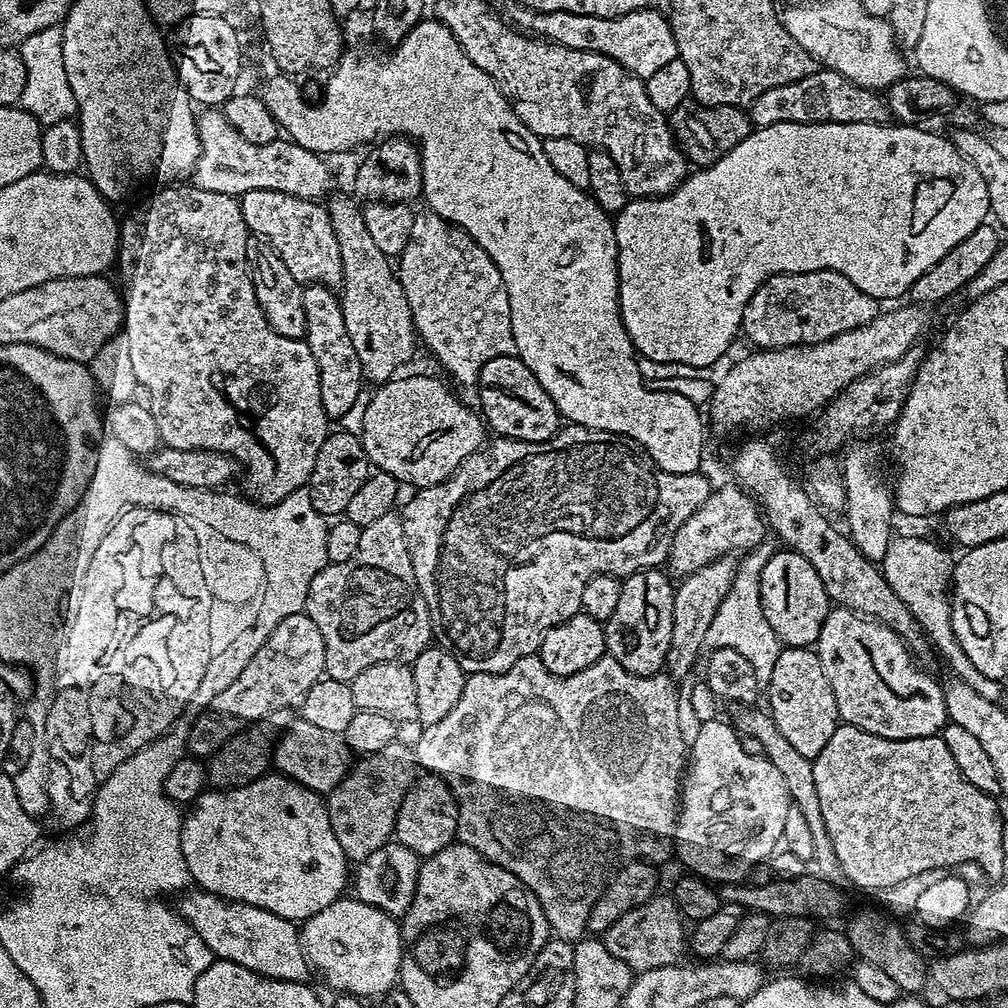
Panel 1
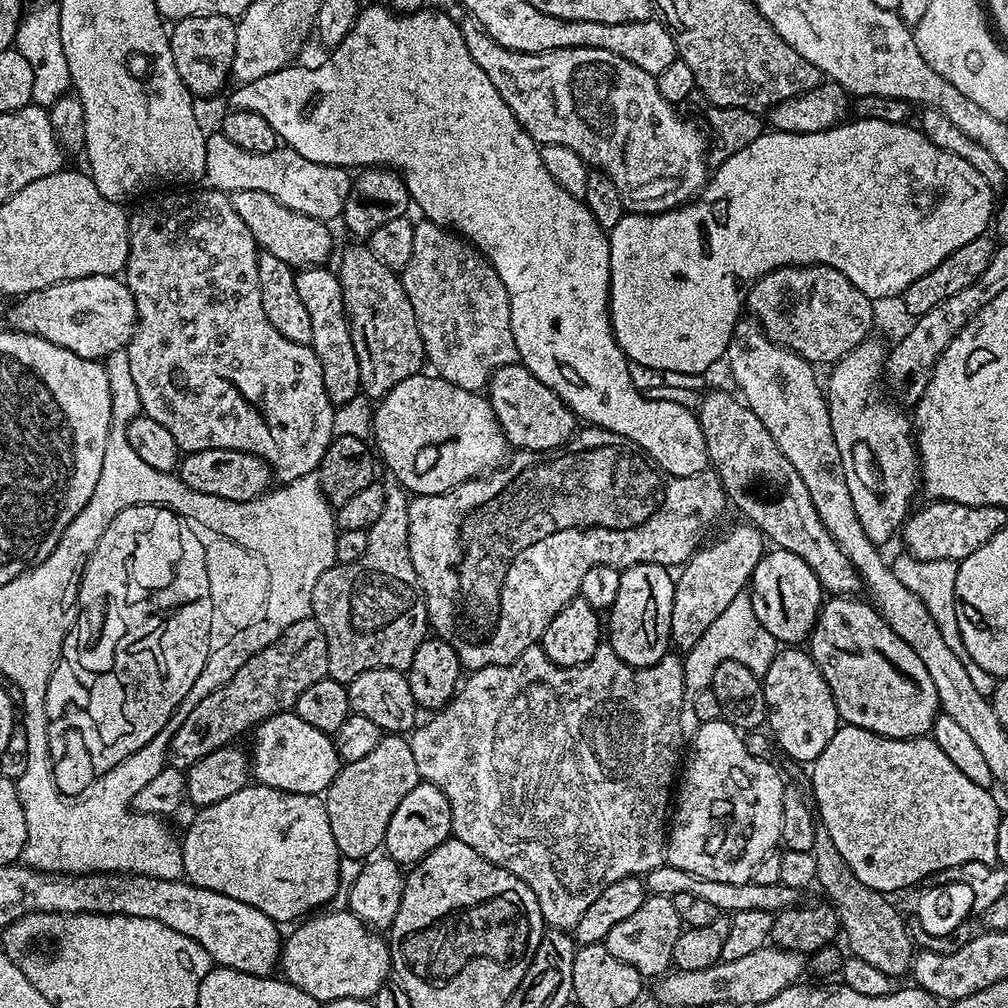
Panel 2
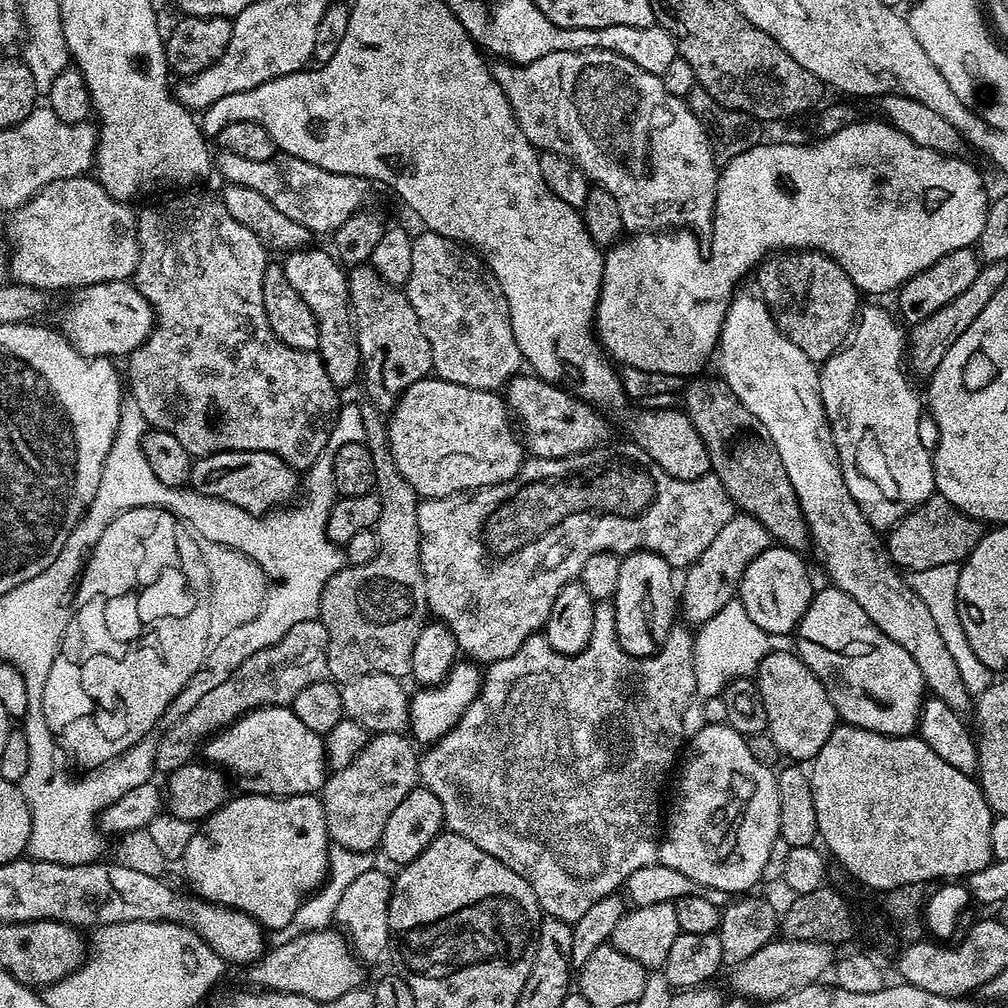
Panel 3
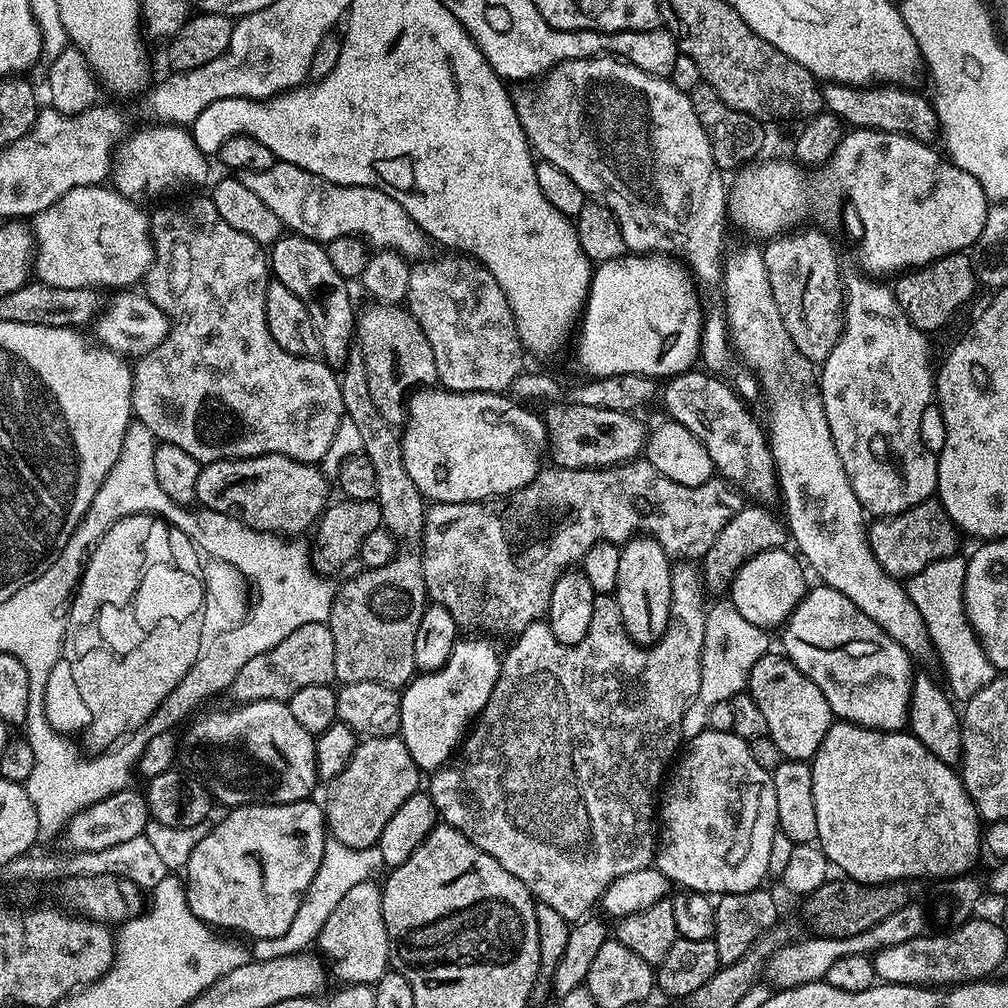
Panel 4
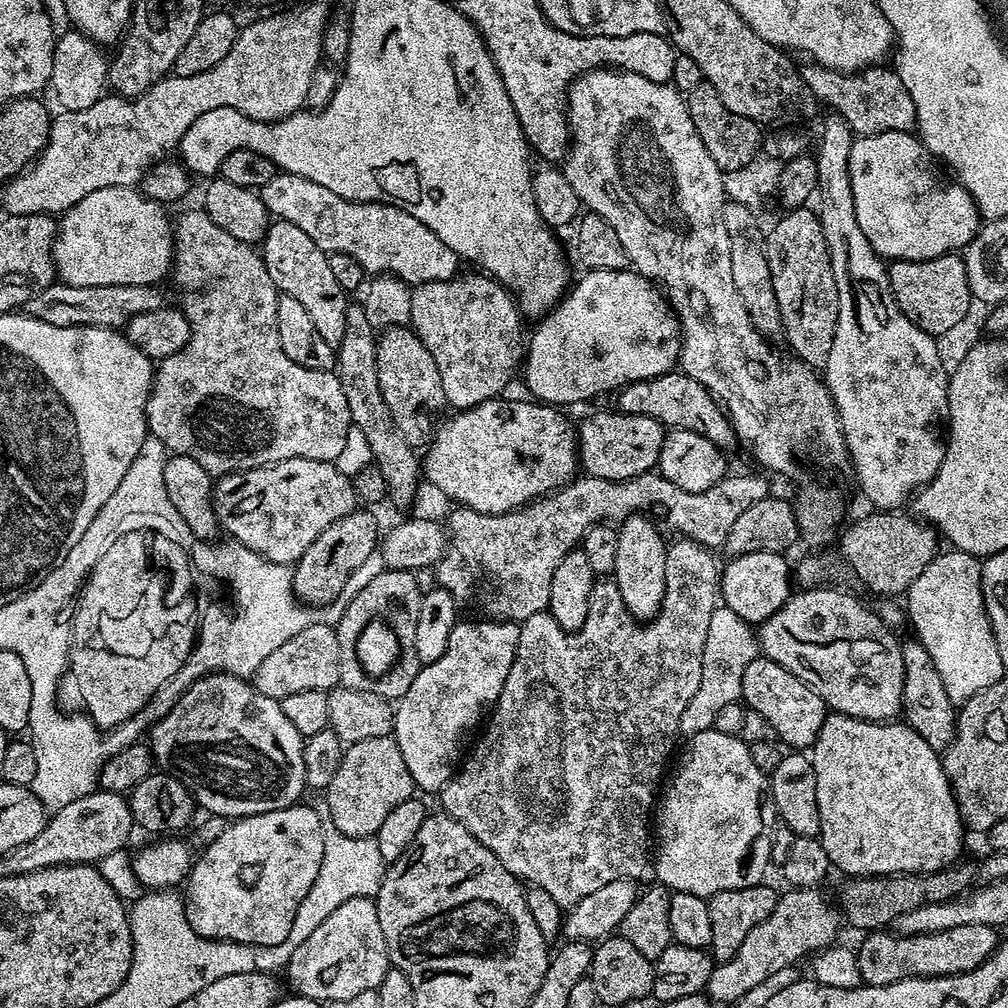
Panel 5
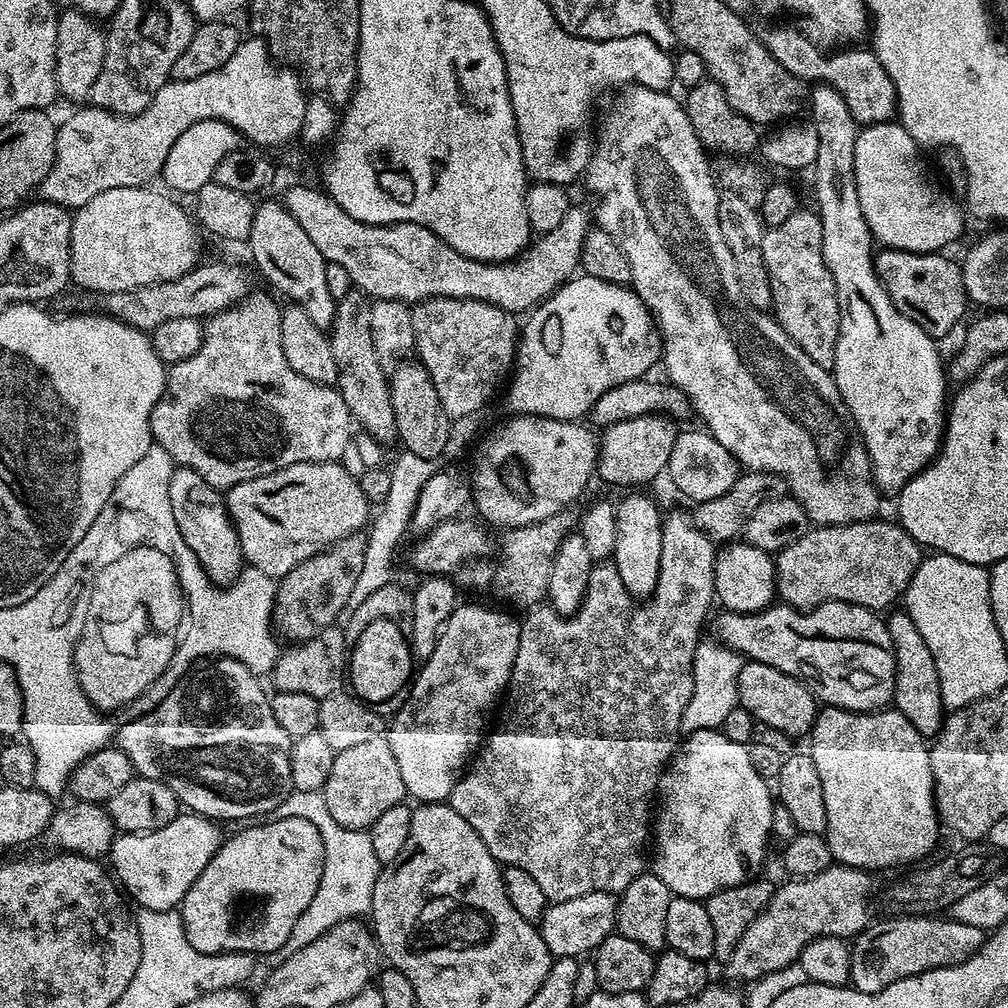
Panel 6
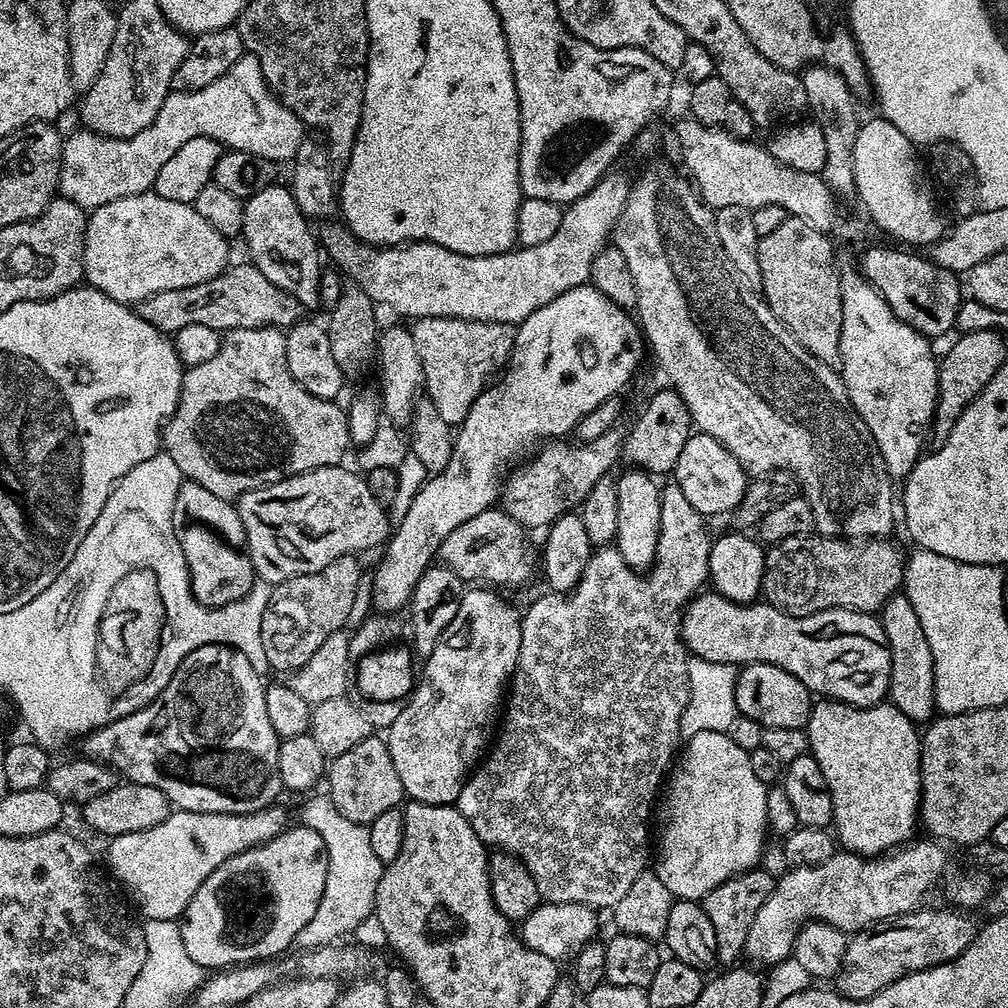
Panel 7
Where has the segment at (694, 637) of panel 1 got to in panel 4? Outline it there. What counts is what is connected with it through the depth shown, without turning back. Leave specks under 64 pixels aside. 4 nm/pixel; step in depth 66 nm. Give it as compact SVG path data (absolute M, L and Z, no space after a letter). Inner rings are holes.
M750 504L741 507L741 510L722 528L714 540L713 546L702 558L702 571L705 587L718 592L727 591L738 570L750 558L766 550L783 547L788 540L788 531L783 519L766 509L762 504Z

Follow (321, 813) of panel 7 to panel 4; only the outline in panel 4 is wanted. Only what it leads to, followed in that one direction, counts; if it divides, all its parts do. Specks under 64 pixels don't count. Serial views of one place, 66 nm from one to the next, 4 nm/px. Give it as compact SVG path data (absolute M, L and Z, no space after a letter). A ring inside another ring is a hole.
M331 838L325 839L322 850L322 862L318 866L318 874L314 874L314 882L305 890L302 902L298 906L298 914L294 914L294 922L286 929L286 934L278 934L278 938L262 938L251 945L250 952L257 960L269 960L279 956L289 956L292 952L305 951L318 937L322 926L326 926L326 918L338 907L344 895L360 882L373 879L379 868L385 867L380 847L355 848Z

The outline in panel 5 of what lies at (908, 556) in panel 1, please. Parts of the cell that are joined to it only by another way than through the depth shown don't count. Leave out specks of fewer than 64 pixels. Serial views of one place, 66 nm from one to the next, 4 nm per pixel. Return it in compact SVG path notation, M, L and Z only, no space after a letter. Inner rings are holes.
M955 550L941 551L914 578L914 582L908 587L906 593L906 620L914 631L915 639L919 640L922 646L926 646L926 654L930 654L930 659L934 662L934 667L942 677L942 686L946 686L946 694L950 694L953 704L959 706L965 700L974 698L982 690L994 686L1006 675L1006 670L1002 666L1002 654L998 654L998 646L994 642L992 627L986 614L986 606L982 598L980 586L980 565L981 561L977 557L958 552Z

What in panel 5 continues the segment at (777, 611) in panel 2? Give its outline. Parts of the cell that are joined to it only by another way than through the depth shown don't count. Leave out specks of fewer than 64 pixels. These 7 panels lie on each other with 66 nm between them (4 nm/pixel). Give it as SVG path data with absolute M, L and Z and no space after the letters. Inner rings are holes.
M778 552L746 553L731 557L720 572L720 591L723 607L734 610L747 624L758 626L774 614L794 591L794 572Z

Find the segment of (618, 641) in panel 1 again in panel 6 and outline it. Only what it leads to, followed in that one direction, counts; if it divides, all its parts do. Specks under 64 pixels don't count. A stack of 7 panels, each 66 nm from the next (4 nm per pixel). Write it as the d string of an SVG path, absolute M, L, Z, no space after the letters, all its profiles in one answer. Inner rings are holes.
M632 490L618 500L616 517L618 518L618 539L614 545L611 563L616 565L618 578L630 594L637 598L651 596L658 586L658 574L662 566L662 538L664 537L664 516L660 508L647 496L647 491Z

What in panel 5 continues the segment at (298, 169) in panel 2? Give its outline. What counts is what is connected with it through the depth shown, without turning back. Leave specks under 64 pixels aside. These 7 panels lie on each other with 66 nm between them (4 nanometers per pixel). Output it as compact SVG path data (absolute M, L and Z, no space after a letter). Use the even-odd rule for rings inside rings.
M277 171L270 182L266 182L259 188L260 197L266 206L269 217L286 222L294 222L298 230L303 230L310 238L314 238L314 246L318 246L323 252L334 254L346 254L358 262L358 266L364 268L368 274L387 274L404 280L410 286L434 282L435 280L451 280L461 271L462 261L459 256L434 234L414 214L406 214L397 204L391 202L373 202L361 204L359 200L347 200L338 198L334 190L326 190L326 186L318 186L318 182L310 182L310 178L302 178L298 174Z

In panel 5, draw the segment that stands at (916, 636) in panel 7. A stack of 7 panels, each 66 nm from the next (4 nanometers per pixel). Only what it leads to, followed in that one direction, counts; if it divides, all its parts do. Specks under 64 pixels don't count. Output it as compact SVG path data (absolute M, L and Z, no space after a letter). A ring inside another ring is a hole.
M909 638L902 644L902 670L904 671L904 681L902 682L902 720L909 724L914 730L914 734L922 737L928 745L936 752L943 753L945 748L950 746L950 742L956 733L956 713L957 705L953 704L950 694L946 694L946 686L942 686L942 677L934 667L934 662L930 659L930 654L926 654L926 646L922 646L919 640Z

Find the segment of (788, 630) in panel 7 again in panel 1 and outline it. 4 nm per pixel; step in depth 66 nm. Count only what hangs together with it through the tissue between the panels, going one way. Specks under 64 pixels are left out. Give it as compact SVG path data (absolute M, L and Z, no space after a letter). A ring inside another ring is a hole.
M839 606L829 611L826 622L822 622L814 650L822 662L826 682L830 682L830 690L834 690L834 702L838 702L838 714L843 723L858 726L870 734L878 734L878 738L891 740L935 736L949 723L941 681L936 681L922 669L916 668L908 647L898 634L876 620L868 620L857 612Z

